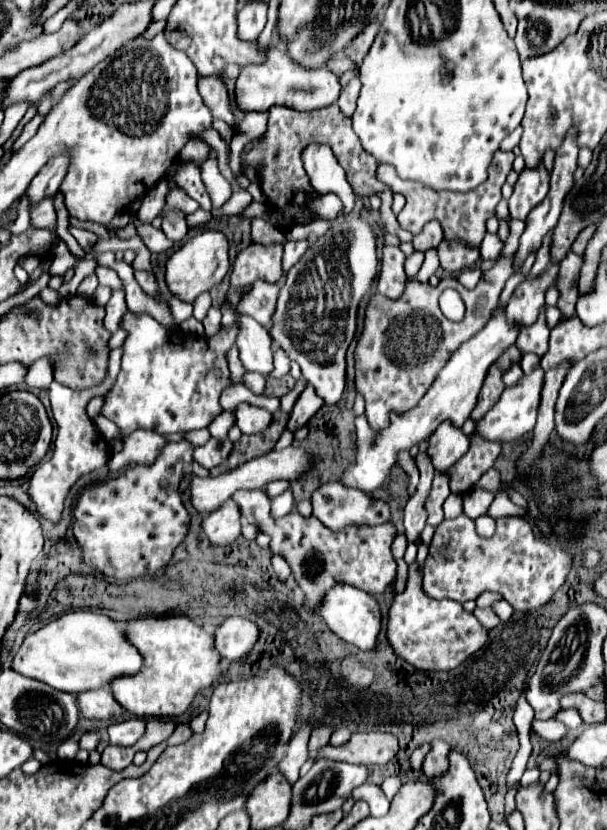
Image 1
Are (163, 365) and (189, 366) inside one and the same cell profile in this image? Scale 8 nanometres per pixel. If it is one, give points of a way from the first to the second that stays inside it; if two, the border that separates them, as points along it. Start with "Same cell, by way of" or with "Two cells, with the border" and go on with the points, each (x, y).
Same cell, by way of (169, 371), (182, 364)

